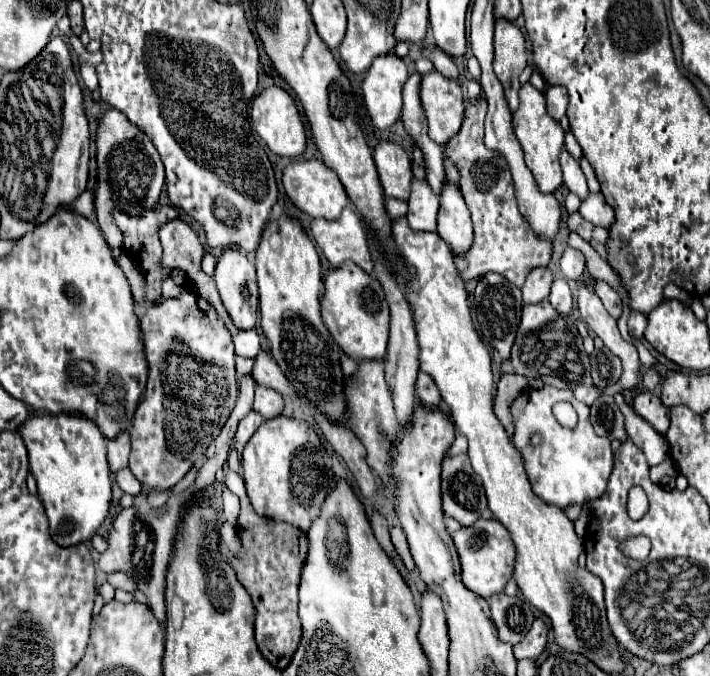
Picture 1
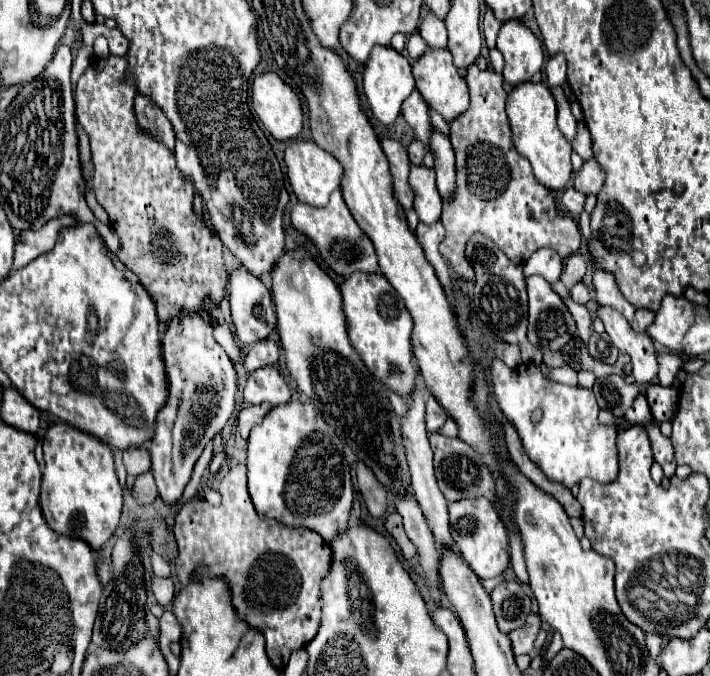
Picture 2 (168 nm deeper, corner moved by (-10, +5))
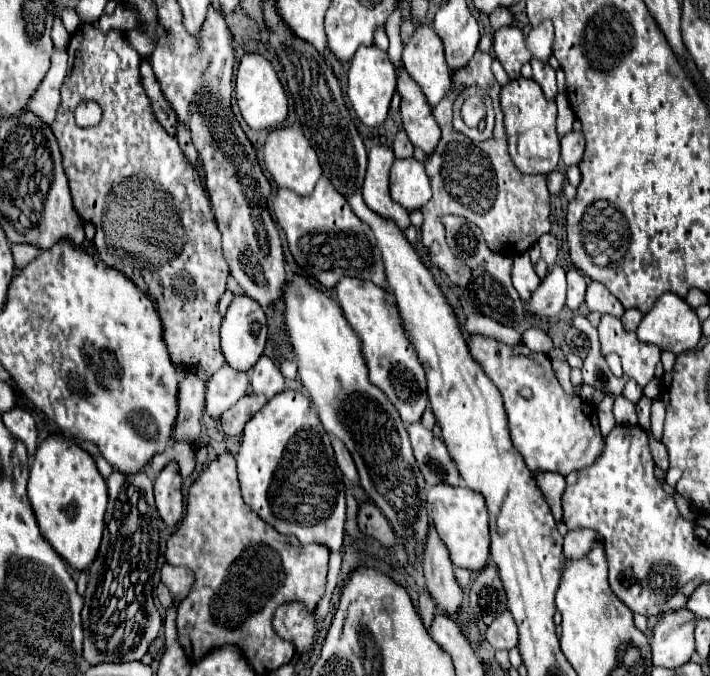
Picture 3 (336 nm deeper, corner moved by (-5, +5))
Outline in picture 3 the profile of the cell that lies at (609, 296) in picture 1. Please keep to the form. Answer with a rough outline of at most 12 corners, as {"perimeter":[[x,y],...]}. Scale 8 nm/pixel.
{"perimeter":[[603,284],[587,286],[589,310],[621,318],[625,308]]}

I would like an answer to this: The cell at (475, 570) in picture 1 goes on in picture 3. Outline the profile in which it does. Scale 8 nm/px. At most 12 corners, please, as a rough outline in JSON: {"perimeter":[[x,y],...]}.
{"perimeter":[[437,484],[427,508],[453,566],[481,570],[489,556],[483,496]]}

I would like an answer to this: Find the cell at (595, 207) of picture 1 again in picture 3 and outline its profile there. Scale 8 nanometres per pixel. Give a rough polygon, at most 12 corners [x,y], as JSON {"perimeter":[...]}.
{"perimeter":[[571,130],[561,138],[561,160],[577,164],[583,156],[583,134]]}

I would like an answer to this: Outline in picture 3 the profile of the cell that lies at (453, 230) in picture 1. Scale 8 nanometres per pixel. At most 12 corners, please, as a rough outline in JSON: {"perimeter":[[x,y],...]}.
{"perimeter":[[395,68],[409,140],[431,154],[439,126],[419,84]]}

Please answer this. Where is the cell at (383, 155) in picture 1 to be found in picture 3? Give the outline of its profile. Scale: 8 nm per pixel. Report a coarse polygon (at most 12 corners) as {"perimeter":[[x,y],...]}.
{"perimeter":[[387,146],[369,150],[363,182],[365,204],[401,230],[409,212],[391,200],[387,174],[395,160]]}

